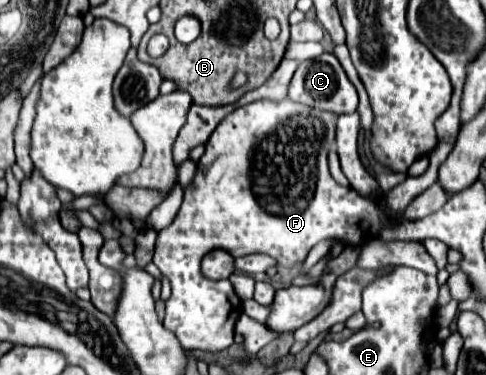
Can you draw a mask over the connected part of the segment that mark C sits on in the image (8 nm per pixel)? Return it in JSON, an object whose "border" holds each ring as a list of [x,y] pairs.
{"border":[[[327,52],[315,60],[305,60],[299,64],[299,68],[291,80],[291,86],[289,86],[289,98],[295,102],[301,102],[301,104],[307,104],[311,108],[329,110],[335,114],[349,114],[349,112],[357,110],[355,86],[349,82],[339,60]]]}

